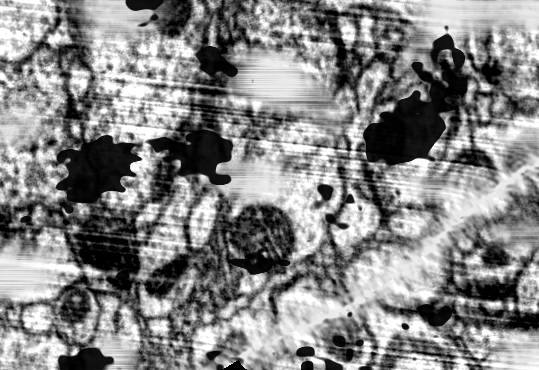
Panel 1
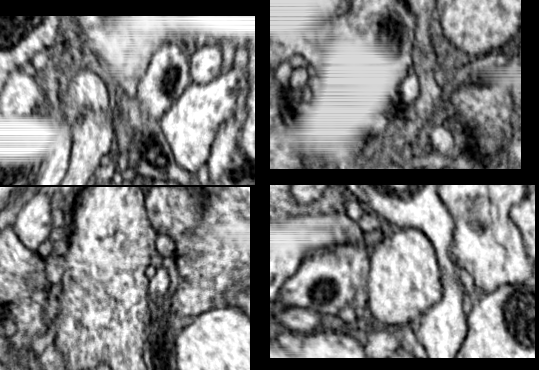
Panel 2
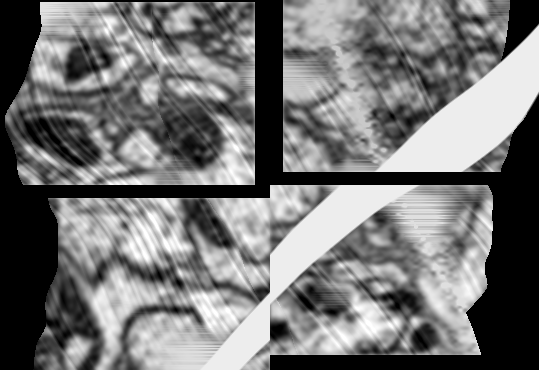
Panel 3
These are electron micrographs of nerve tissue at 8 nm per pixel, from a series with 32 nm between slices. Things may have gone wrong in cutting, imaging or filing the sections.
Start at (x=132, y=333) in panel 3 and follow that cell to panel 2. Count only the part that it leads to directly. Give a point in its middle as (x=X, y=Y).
(x=405, y=276)

